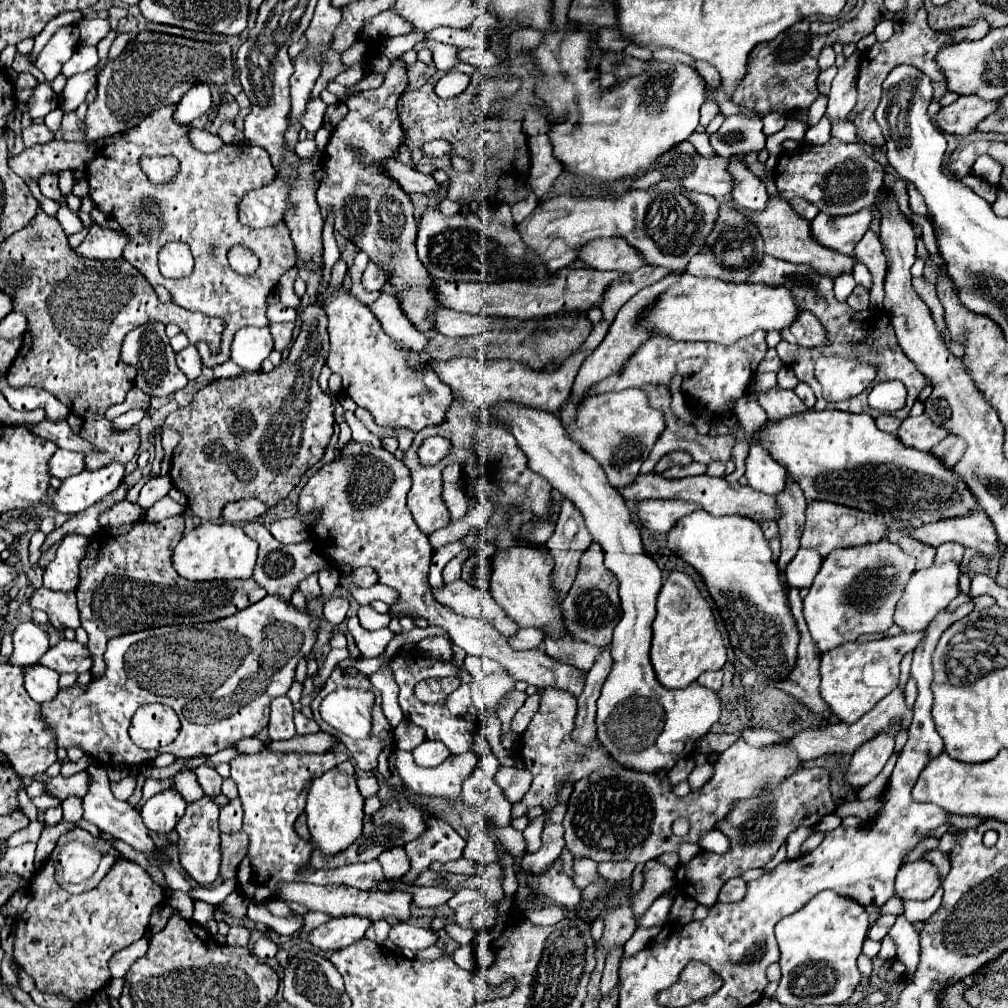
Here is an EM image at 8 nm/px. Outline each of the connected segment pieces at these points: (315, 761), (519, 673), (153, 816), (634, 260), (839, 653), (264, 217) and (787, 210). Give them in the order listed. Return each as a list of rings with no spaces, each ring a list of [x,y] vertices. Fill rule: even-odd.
[[[263,746],[255,754],[239,754],[235,756],[231,766],[231,780],[237,784],[239,798],[243,802],[245,818],[243,832],[249,836],[249,848],[245,856],[245,864],[249,864],[251,878],[247,884],[253,886],[237,886],[241,894],[251,902],[265,902],[279,898],[279,890],[287,882],[309,882],[309,884],[345,884],[357,890],[375,890],[383,884],[385,876],[379,860],[347,864],[335,870],[317,870],[317,874],[301,874],[303,868],[309,866],[311,844],[295,832],[293,824],[299,814],[305,810],[309,782],[325,774],[347,760],[345,752],[323,752],[323,754],[305,754],[305,752],[271,752]]]
[[[351,440],[347,444],[347,448],[343,448],[331,464],[323,466],[307,482],[307,486],[303,488],[303,492],[299,496],[299,516],[309,510],[321,510],[317,526],[311,528],[311,532],[317,540],[315,542],[317,550],[325,558],[335,560],[335,562],[345,562],[353,568],[371,566],[379,574],[381,584],[387,584],[399,592],[401,602],[391,606],[391,612],[417,614],[417,616],[425,618],[431,626],[439,626],[439,628],[447,630],[447,634],[455,646],[463,648],[471,656],[487,656],[487,658],[501,662],[507,668],[507,672],[513,676],[513,680],[525,680],[527,684],[537,686],[539,690],[543,690],[545,686],[557,686],[559,690],[569,690],[571,694],[579,696],[583,690],[583,674],[585,674],[583,670],[577,670],[575,666],[565,664],[565,662],[557,662],[557,660],[549,658],[543,650],[527,650],[527,652],[513,650],[507,644],[507,640],[491,624],[487,624],[479,618],[465,618],[465,616],[453,614],[449,608],[445,608],[433,600],[431,586],[427,582],[433,546],[429,544],[429,536],[417,528],[417,524],[407,508],[409,490],[411,490],[411,476],[409,476],[409,470],[403,462],[399,462],[391,452],[387,452],[383,448],[371,448],[371,446],[363,446],[355,440]]]
[[[171,788],[171,790],[163,790],[155,796],[151,796],[143,808],[141,808],[141,818],[143,824],[157,832],[157,834],[169,834],[175,824],[179,822],[181,814],[185,812],[185,800],[181,798],[181,794]]]
[[[597,238],[577,250],[577,258],[595,270],[617,270],[621,274],[641,268],[641,256],[619,238]]]
[[[897,634],[893,638],[879,638],[865,644],[849,642],[821,656],[821,698],[827,702],[831,712],[845,724],[857,722],[867,714],[879,700],[897,688],[899,664],[903,656],[915,650],[921,642],[921,634]]]
[[[277,176],[273,184],[247,192],[239,200],[239,220],[253,228],[265,228],[273,222],[283,222],[287,200],[289,182],[283,176]]]
[[[769,198],[767,208],[763,212],[753,212],[753,210],[745,210],[745,208],[739,208],[739,210],[757,226],[759,234],[765,240],[765,254],[769,254],[769,256],[789,260],[789,262],[795,262],[795,264],[811,264],[817,272],[829,274],[831,278],[835,278],[837,274],[849,272],[855,264],[849,256],[843,256],[835,250],[829,250],[829,248],[823,248],[821,244],[817,244],[811,238],[809,222],[805,222],[797,214],[793,214],[793,208],[783,198]]]

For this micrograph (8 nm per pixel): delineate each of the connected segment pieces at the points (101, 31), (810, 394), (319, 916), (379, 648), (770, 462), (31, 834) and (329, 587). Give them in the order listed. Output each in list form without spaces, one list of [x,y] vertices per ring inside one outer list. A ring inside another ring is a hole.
[[[83,18],[77,26],[81,30],[81,44],[83,46],[95,46],[111,30],[109,20],[103,20],[103,18],[93,18],[93,20]]]
[[[800,382],[794,389],[794,392],[808,408],[814,407],[816,403],[816,397],[813,390],[808,384]]]
[[[308,912],[307,914],[301,915],[303,918],[304,926],[302,928],[302,933],[310,933],[318,926],[328,922],[331,917],[325,913],[321,912]]]
[[[349,616],[349,618],[347,618],[347,628],[349,628],[349,632],[353,634],[355,644],[357,644],[357,648],[361,650],[361,656],[365,656],[365,658],[379,658],[379,656],[385,652],[387,644],[395,638],[395,636],[389,632],[389,628],[375,630],[375,632],[363,630],[357,616]]]
[[[757,444],[751,446],[749,458],[747,458],[747,472],[745,472],[749,486],[757,492],[777,496],[785,490],[787,470],[779,466],[765,450]]]
[[[39,820],[31,822],[25,830],[13,834],[13,838],[5,840],[7,842],[7,848],[13,848],[13,846],[19,846],[19,844],[25,844],[25,842],[37,842],[39,836],[41,836],[41,830],[43,830],[43,824]]]
[[[321,570],[319,572],[319,586],[321,586],[321,592],[325,598],[331,598],[337,584],[339,584],[339,572],[337,570]]]

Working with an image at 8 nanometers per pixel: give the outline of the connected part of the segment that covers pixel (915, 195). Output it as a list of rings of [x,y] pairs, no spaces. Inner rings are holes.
[[[912,183],[907,184],[907,193],[909,196],[909,210],[911,210],[913,214],[927,214],[927,206],[925,206],[925,202],[923,202],[923,196],[919,194],[919,191]]]

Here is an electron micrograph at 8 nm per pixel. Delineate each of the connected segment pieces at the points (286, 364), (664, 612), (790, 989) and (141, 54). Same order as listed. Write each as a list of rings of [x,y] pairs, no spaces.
[[[317,304],[305,310],[299,308],[297,314],[301,316],[301,332],[289,356],[269,374],[253,372],[241,378],[217,378],[201,388],[189,406],[177,408],[165,418],[165,428],[175,428],[181,434],[171,458],[171,482],[187,496],[189,508],[201,520],[219,520],[225,504],[243,498],[257,498],[265,506],[277,506],[299,484],[301,476],[325,454],[335,422],[333,400],[323,394],[317,384],[329,352],[327,316]]]
[[[681,572],[669,574],[657,598],[657,618],[653,622],[651,664],[657,680],[665,688],[687,688],[705,670],[721,670],[727,660],[727,648],[717,630],[713,612],[707,600],[697,590],[695,582]]]
[[[823,890],[807,906],[779,920],[775,936],[781,950],[783,976],[775,994],[777,1002],[783,1006],[845,1004],[861,984],[855,960],[861,954],[867,928],[869,914],[865,906],[833,890]]]
[[[141,32],[99,74],[97,98],[89,104],[83,120],[85,140],[97,142],[129,130],[157,110],[157,106],[179,102],[191,84],[205,82],[221,86],[233,78],[233,72],[233,56],[227,44],[207,44],[169,34]]]

